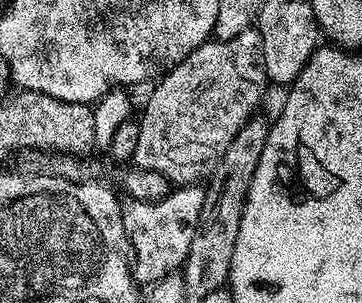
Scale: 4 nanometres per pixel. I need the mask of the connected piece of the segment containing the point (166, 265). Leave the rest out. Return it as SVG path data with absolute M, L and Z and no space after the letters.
M195 182L185 186L178 186L170 195L158 200L154 204L127 199L122 204L122 221L126 231L126 243L129 255L132 257L130 273L134 275L134 283L139 286L149 286L160 278L173 276L181 269L188 258L188 246L192 246L192 234L196 234L196 226L200 222L200 210L204 210L205 187Z

